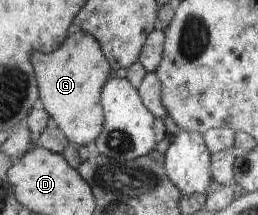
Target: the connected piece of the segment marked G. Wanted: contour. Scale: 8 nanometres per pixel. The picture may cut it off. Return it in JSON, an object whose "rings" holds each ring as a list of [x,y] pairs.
{"rings":[[[72,30],[64,45],[51,54],[34,51],[32,65],[35,67],[41,101],[55,125],[77,147],[84,147],[98,138],[103,131],[103,115],[100,107],[102,85],[108,79],[108,63],[100,43],[88,33]]]}

